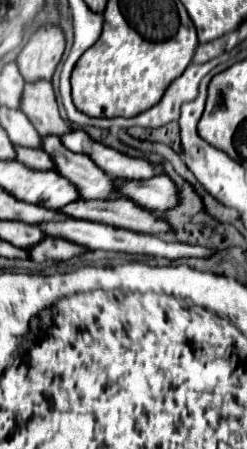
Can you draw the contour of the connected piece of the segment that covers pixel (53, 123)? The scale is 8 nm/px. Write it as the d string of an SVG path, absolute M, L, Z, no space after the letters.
M36 80L26 82L26 88L22 92L22 104L20 112L28 116L28 120L34 124L38 134L54 134L62 136L70 132L70 126L60 118L56 96L52 90L52 84L48 80Z

